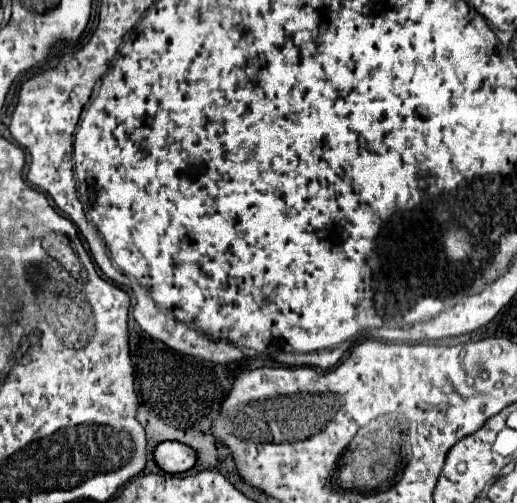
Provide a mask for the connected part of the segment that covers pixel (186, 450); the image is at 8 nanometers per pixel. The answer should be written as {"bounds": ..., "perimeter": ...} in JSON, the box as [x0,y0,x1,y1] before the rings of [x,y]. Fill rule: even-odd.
{"bounds":[154,442,198,474],"perimeter":[[[162,442],[154,448],[154,460],[168,474],[182,474],[196,464],[198,454],[182,442]]]}

